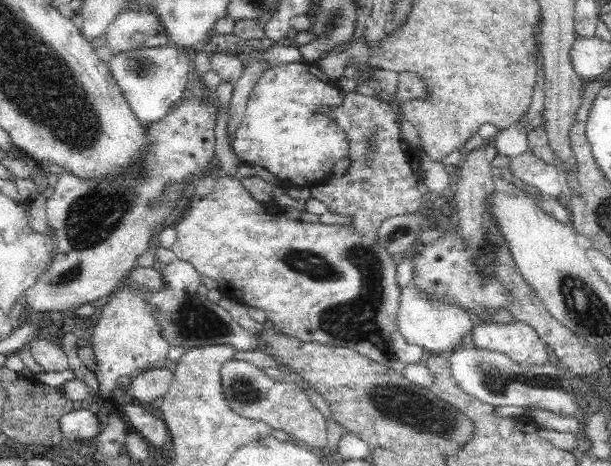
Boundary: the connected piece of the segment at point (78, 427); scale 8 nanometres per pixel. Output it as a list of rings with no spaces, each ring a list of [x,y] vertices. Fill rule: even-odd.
[[[91,404],[76,405],[70,413],[60,418],[61,432],[68,441],[93,440],[98,437],[102,426]]]

